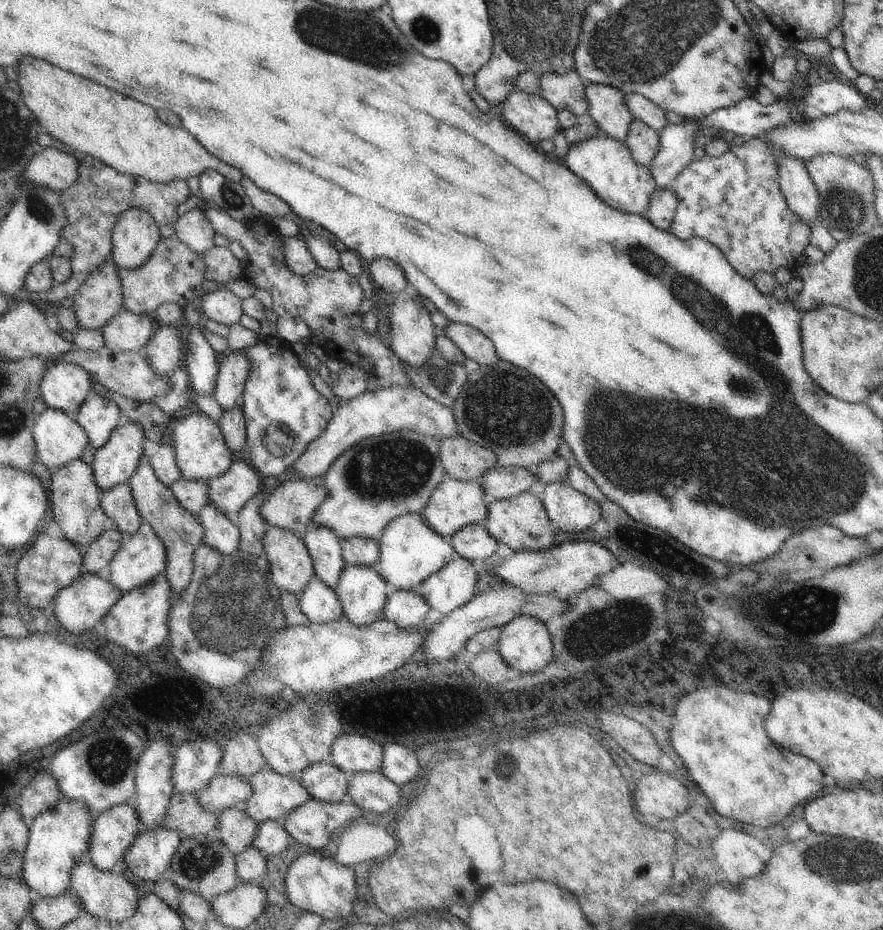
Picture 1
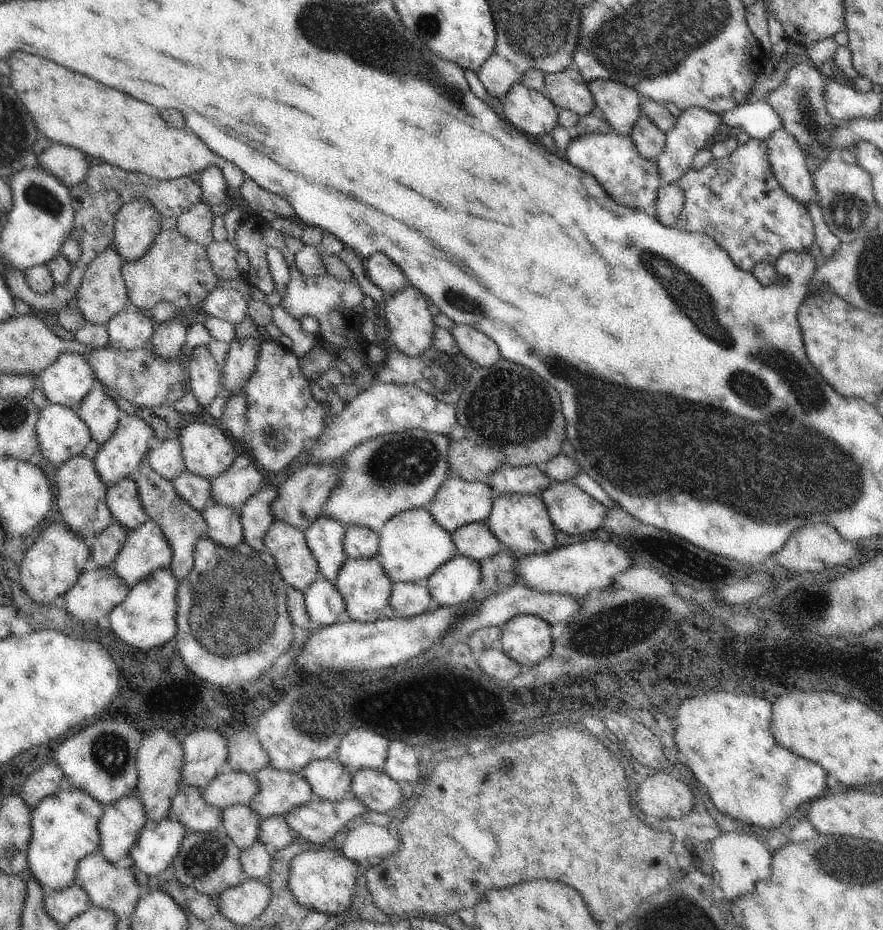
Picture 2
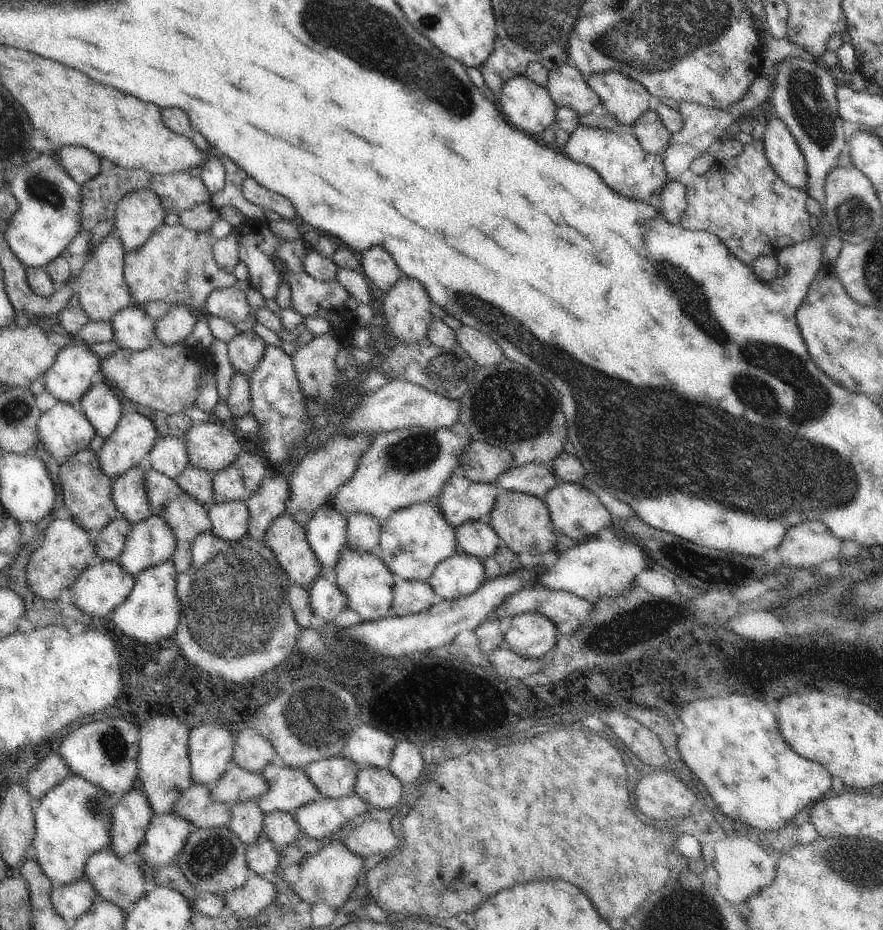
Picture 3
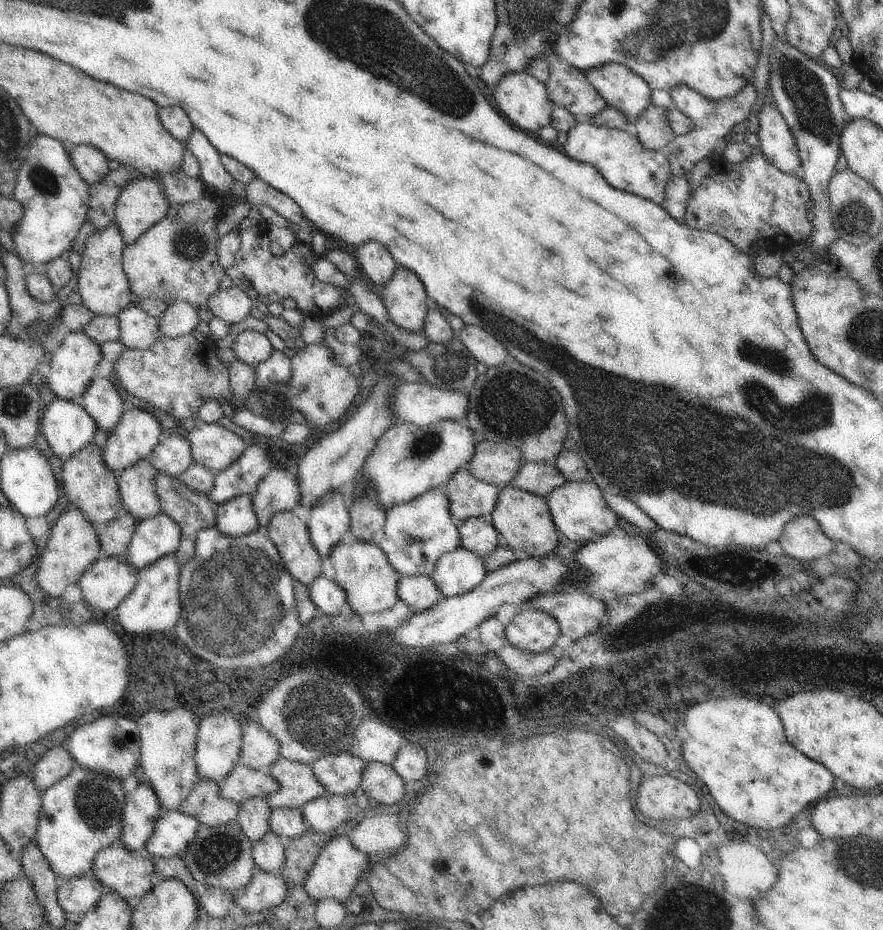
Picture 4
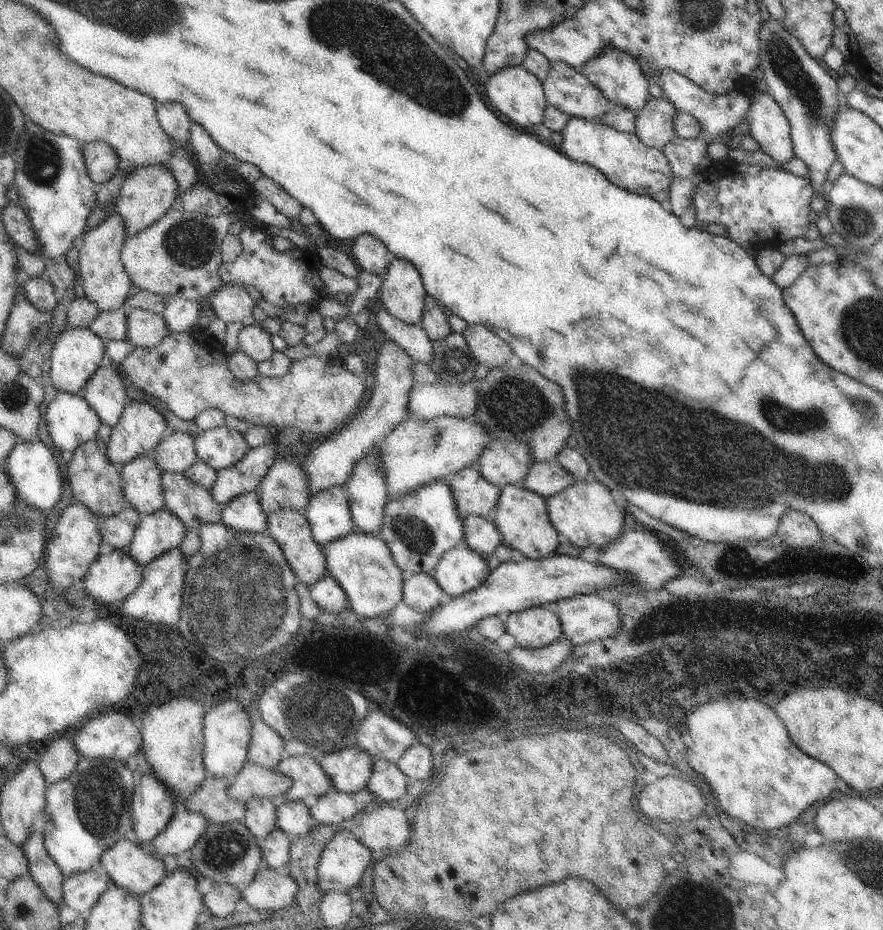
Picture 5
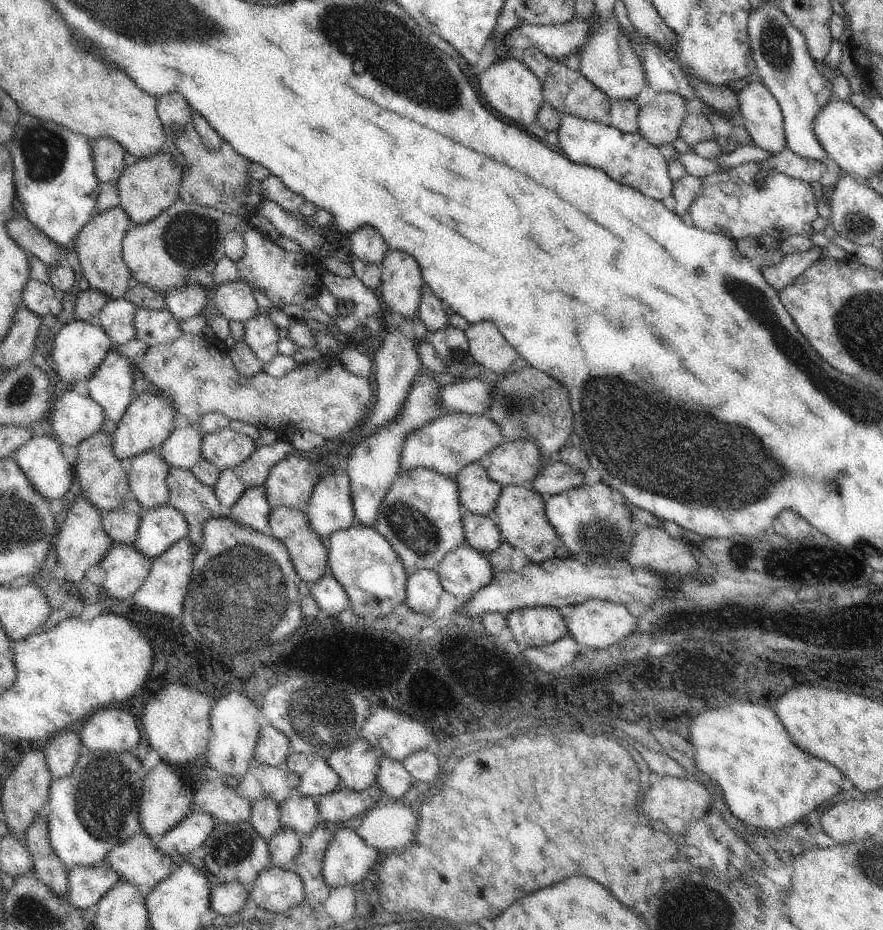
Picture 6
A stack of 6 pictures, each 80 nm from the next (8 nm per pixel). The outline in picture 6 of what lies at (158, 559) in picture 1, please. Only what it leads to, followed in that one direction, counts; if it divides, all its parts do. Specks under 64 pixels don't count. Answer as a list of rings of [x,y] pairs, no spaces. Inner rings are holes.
[[[166,504],[145,513],[134,544],[147,559],[155,559],[188,534],[189,524],[185,516],[176,507]]]

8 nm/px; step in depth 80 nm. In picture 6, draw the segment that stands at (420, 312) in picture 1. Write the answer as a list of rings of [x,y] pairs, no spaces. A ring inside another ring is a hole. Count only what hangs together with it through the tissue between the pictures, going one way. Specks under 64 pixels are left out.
[[[388,250],[380,265],[378,294],[382,300],[388,308],[406,318],[416,316],[424,286],[416,260],[400,250]]]

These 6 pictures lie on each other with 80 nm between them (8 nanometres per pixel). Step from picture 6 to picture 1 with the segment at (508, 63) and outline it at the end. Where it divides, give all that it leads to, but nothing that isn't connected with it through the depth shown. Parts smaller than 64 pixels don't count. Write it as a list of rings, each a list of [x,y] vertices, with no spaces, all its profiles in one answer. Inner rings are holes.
[[[514,90],[506,97],[502,110],[504,120],[534,144],[553,140],[552,137],[562,129],[558,111],[539,94]]]

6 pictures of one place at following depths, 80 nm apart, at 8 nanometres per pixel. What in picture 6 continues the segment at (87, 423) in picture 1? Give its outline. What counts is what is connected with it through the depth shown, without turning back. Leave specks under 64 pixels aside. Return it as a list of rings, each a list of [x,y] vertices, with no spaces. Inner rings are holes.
[[[110,350],[96,372],[86,381],[89,395],[104,409],[105,417],[118,422],[134,399],[133,361]]]

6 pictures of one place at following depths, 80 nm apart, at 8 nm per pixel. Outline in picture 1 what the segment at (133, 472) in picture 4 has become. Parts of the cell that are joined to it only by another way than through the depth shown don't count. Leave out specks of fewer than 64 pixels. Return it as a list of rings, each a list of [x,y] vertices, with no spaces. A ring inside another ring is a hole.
[[[129,482],[116,485],[109,491],[103,492],[102,510],[108,516],[109,525],[120,530],[124,536],[132,536],[138,532],[144,523]]]

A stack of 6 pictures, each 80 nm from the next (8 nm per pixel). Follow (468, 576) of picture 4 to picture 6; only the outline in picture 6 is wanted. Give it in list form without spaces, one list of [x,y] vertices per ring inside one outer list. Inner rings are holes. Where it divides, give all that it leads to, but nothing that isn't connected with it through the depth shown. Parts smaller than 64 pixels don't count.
[[[466,542],[444,556],[436,571],[443,590],[461,597],[474,596],[494,575],[488,555]]]

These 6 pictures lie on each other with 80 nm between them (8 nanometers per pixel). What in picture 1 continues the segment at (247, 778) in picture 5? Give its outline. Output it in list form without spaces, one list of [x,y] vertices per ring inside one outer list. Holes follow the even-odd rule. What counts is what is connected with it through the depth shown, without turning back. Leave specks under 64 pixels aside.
[[[220,773],[214,776],[210,784],[197,795],[198,804],[216,815],[220,815],[224,810],[233,807],[242,807],[250,798],[252,798],[252,786],[248,780]]]

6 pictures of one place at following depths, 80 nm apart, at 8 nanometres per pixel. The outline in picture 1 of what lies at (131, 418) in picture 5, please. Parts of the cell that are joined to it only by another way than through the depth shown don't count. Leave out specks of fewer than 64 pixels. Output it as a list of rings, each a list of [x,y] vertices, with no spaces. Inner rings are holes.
[[[128,421],[116,427],[108,442],[94,455],[93,473],[96,484],[104,491],[129,482],[143,457],[144,427],[138,421]]]

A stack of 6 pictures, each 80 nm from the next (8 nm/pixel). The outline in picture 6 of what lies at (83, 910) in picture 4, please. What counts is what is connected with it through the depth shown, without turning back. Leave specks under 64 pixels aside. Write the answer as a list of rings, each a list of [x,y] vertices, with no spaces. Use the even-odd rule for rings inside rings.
[[[104,857],[94,866],[73,868],[68,873],[68,880],[68,900],[86,911],[95,909],[97,902],[121,879]]]

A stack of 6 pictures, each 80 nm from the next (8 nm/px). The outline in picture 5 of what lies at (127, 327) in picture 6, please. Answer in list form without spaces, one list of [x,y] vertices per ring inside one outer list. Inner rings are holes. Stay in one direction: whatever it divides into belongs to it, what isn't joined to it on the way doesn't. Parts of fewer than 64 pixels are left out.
[[[128,307],[102,311],[90,323],[89,329],[96,333],[107,345],[110,340],[127,340]]]

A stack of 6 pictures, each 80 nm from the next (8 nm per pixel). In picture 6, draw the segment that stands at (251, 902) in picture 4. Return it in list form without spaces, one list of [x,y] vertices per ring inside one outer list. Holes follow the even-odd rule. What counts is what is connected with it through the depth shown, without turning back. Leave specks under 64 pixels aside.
[[[271,864],[265,868],[250,887],[249,898],[260,909],[283,913],[298,907],[304,900],[304,883],[291,868]]]

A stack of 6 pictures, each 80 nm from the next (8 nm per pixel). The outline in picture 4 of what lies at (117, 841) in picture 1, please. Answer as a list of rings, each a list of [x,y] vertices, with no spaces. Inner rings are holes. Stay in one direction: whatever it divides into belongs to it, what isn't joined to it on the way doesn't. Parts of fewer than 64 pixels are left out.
[[[148,781],[140,783],[127,794],[123,810],[123,836],[125,847],[143,852],[147,840],[152,836],[161,814],[161,802]]]

